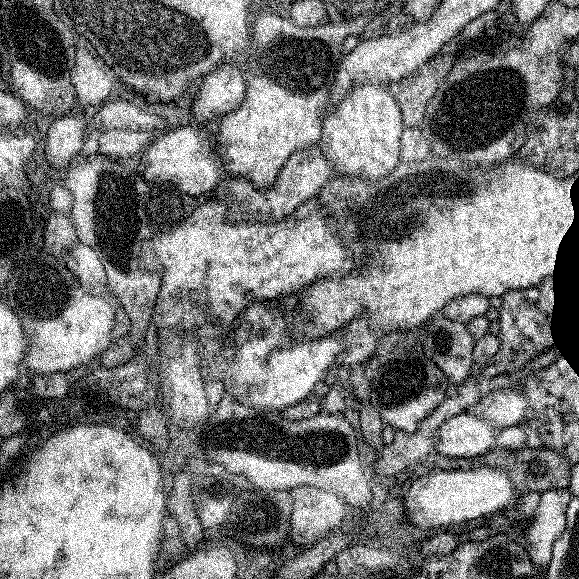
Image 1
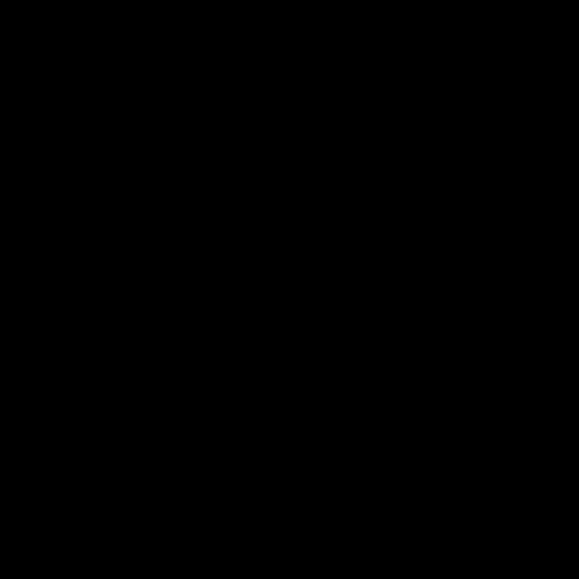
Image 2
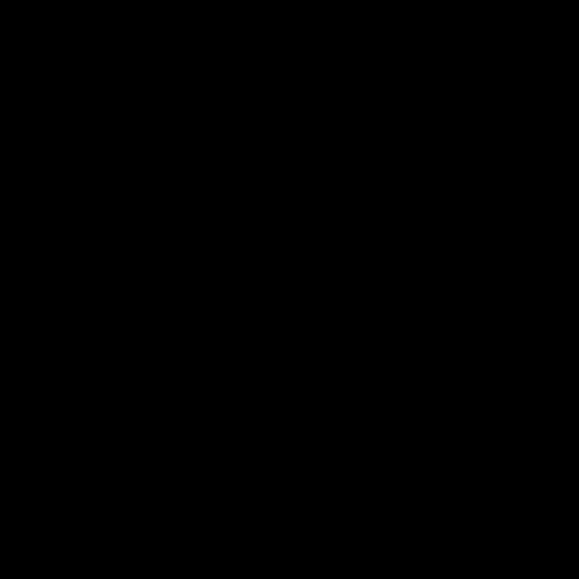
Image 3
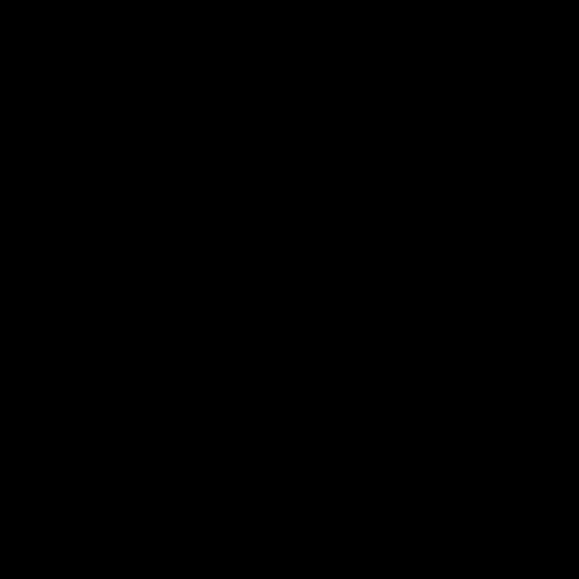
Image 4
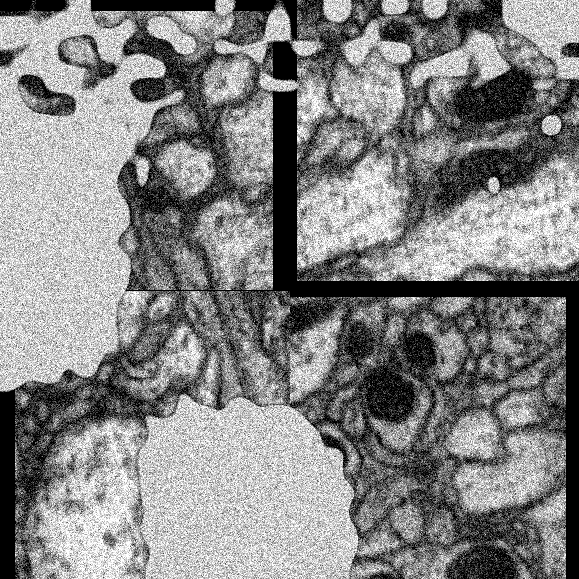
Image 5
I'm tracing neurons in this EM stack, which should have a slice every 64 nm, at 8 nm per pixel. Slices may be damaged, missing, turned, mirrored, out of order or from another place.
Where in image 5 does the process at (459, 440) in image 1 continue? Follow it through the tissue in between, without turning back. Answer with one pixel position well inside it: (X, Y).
(477, 436)

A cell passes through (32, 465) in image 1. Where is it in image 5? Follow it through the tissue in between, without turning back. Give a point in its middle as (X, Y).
(104, 541)

